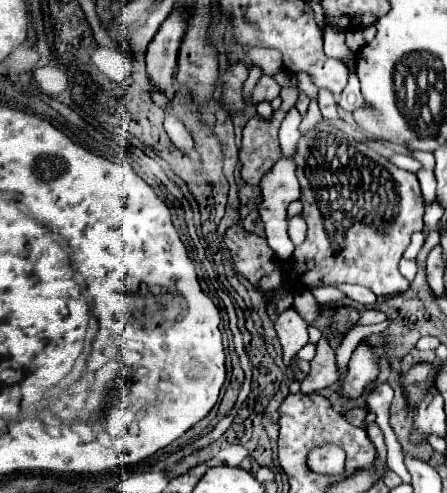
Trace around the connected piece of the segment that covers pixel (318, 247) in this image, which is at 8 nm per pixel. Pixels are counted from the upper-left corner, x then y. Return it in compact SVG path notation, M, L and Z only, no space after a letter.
M321 121L317 129L301 137L297 155L293 159L297 163L297 175L303 189L303 217L309 229L305 243L295 247L293 257L289 261L281 261L285 267L289 267L287 271L286 268L280 268L287 279L287 289L299 293L335 283L355 283L369 287L379 297L405 291L409 281L399 273L397 263L409 245L409 237L417 231L423 231L425 211L415 173L395 167L385 157L341 133L327 121Z

